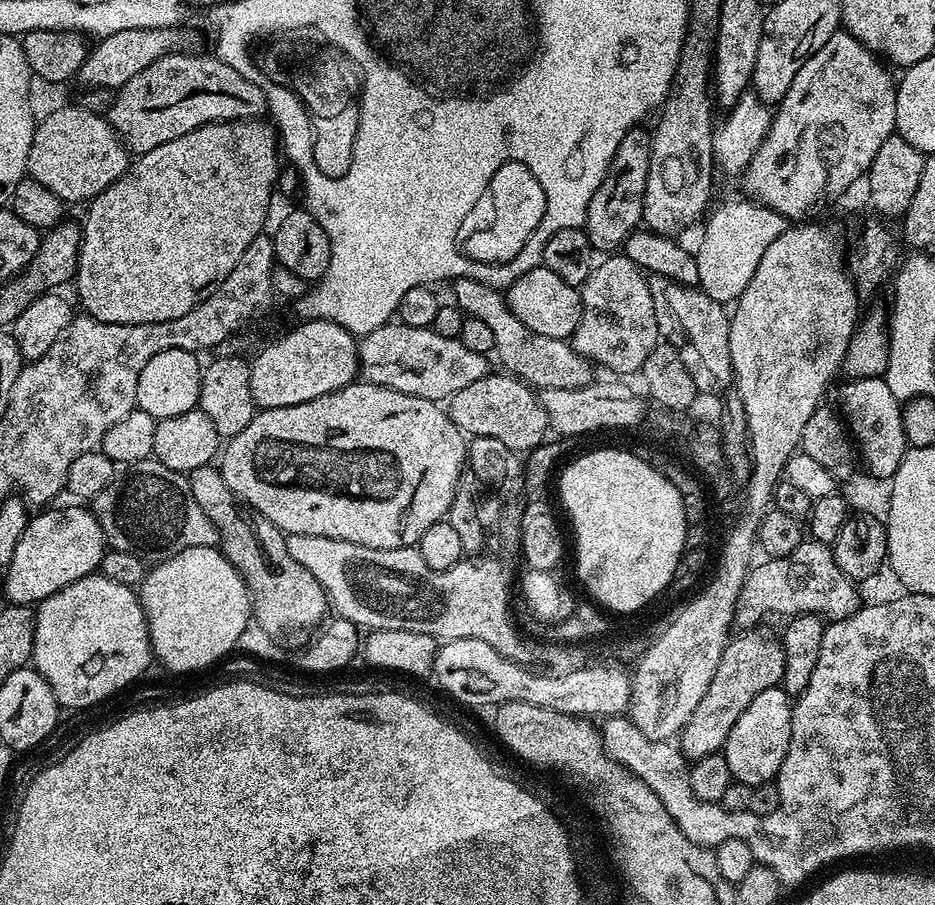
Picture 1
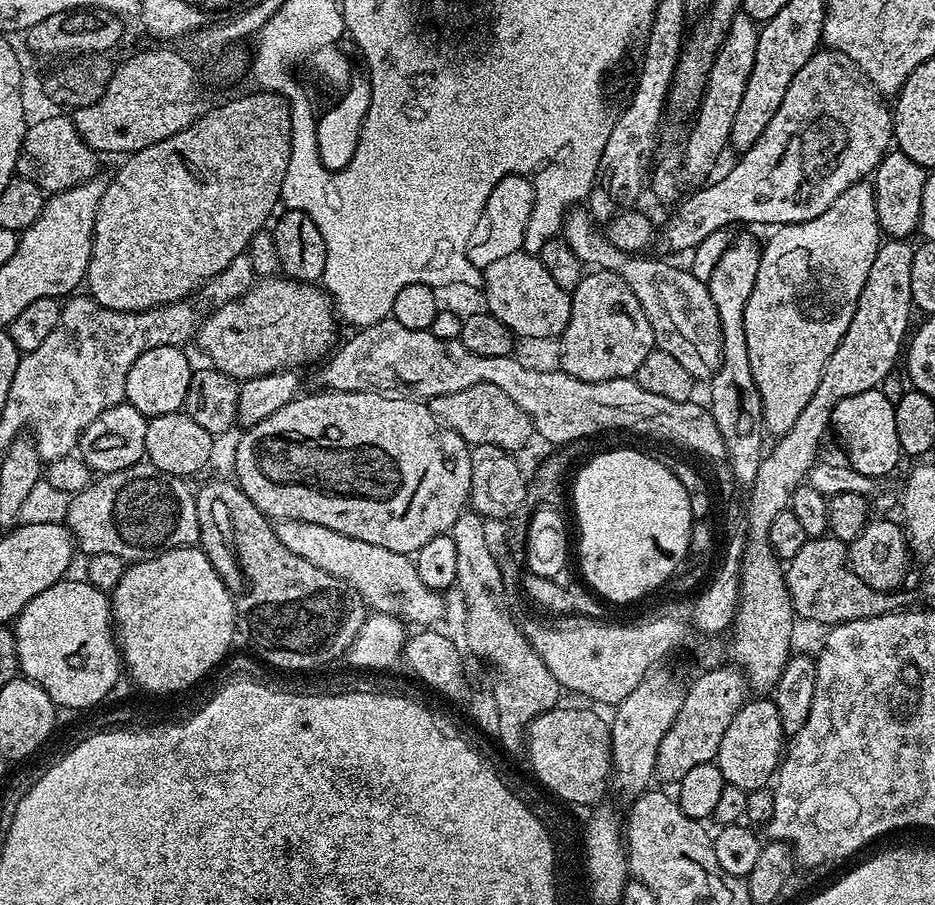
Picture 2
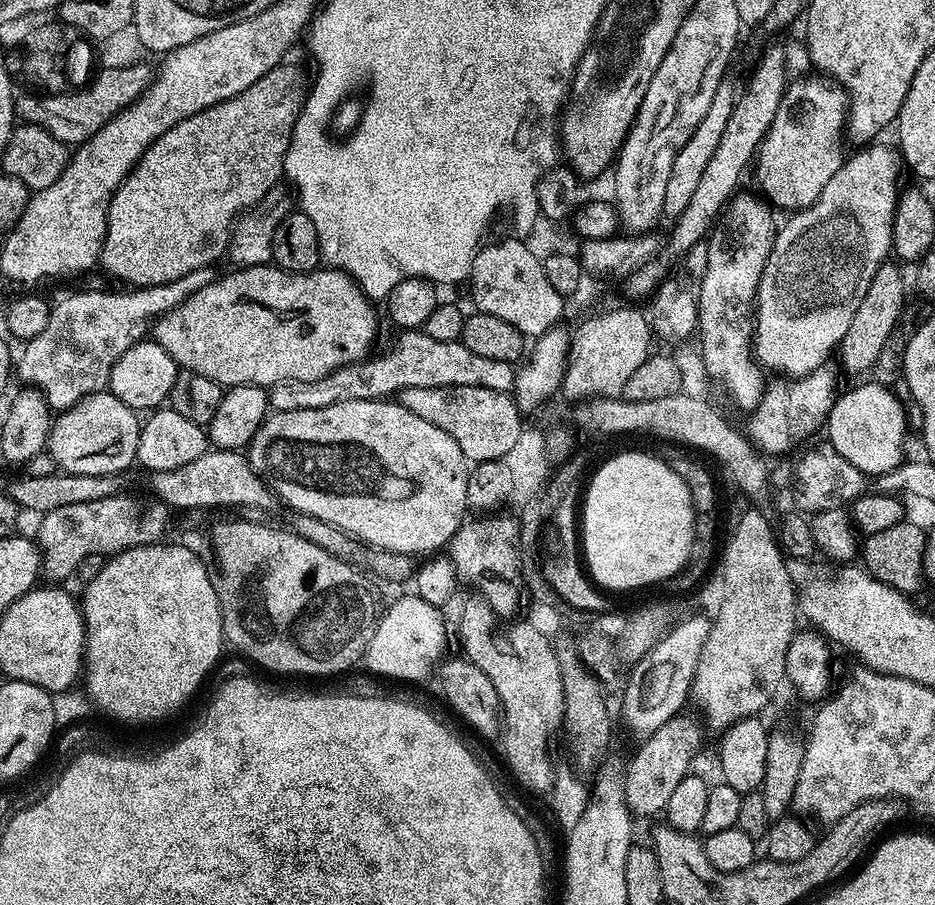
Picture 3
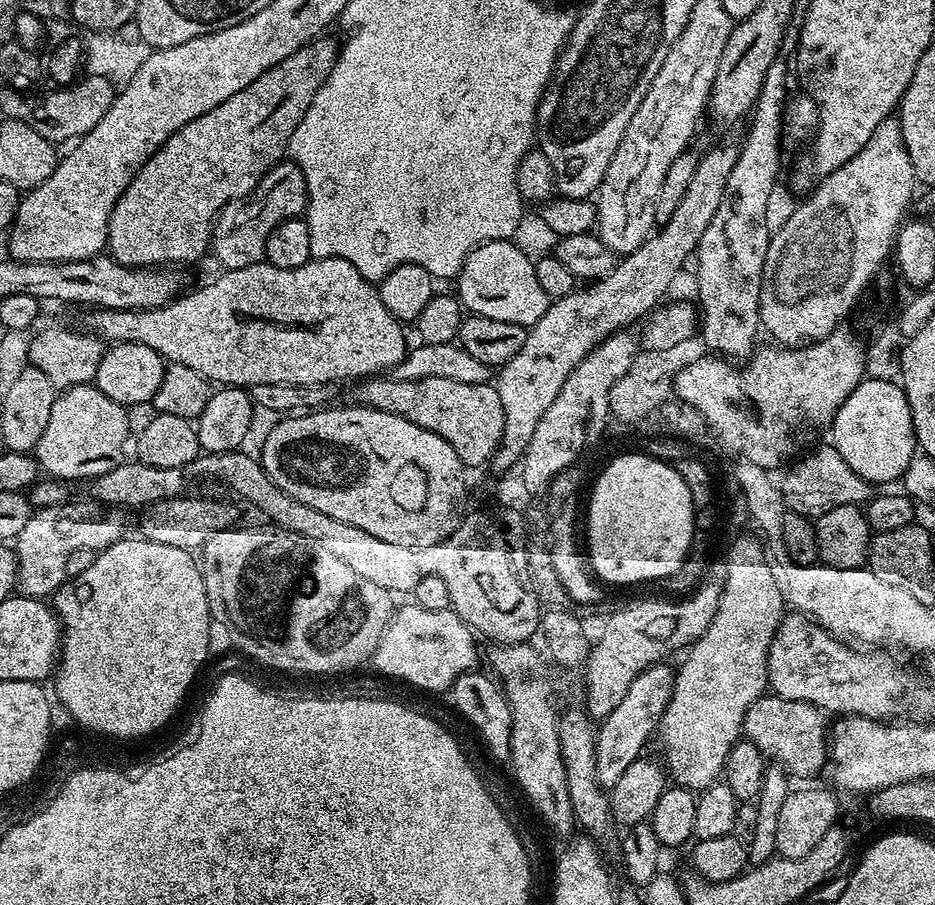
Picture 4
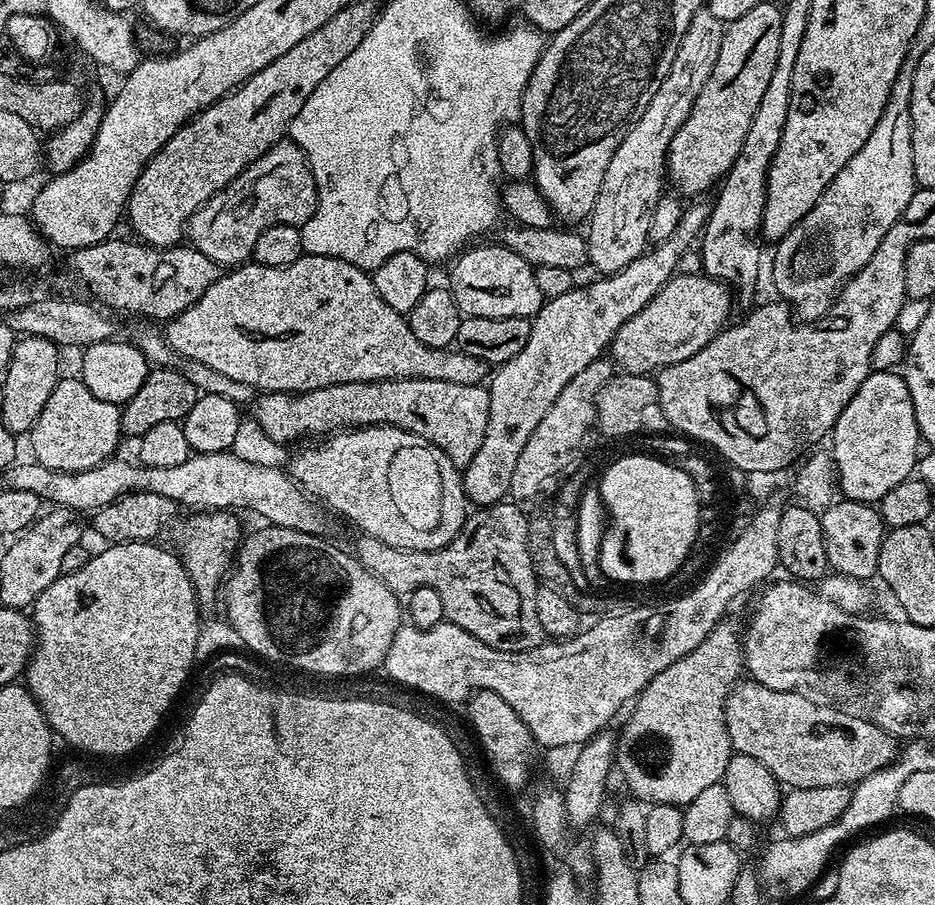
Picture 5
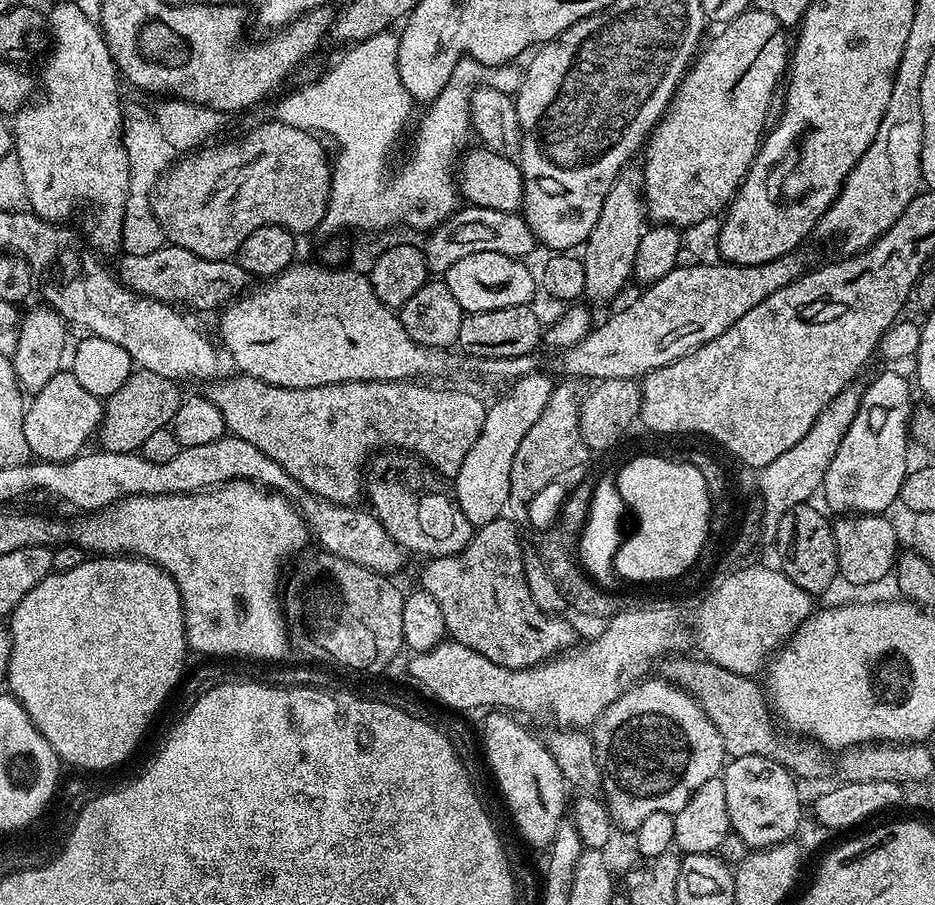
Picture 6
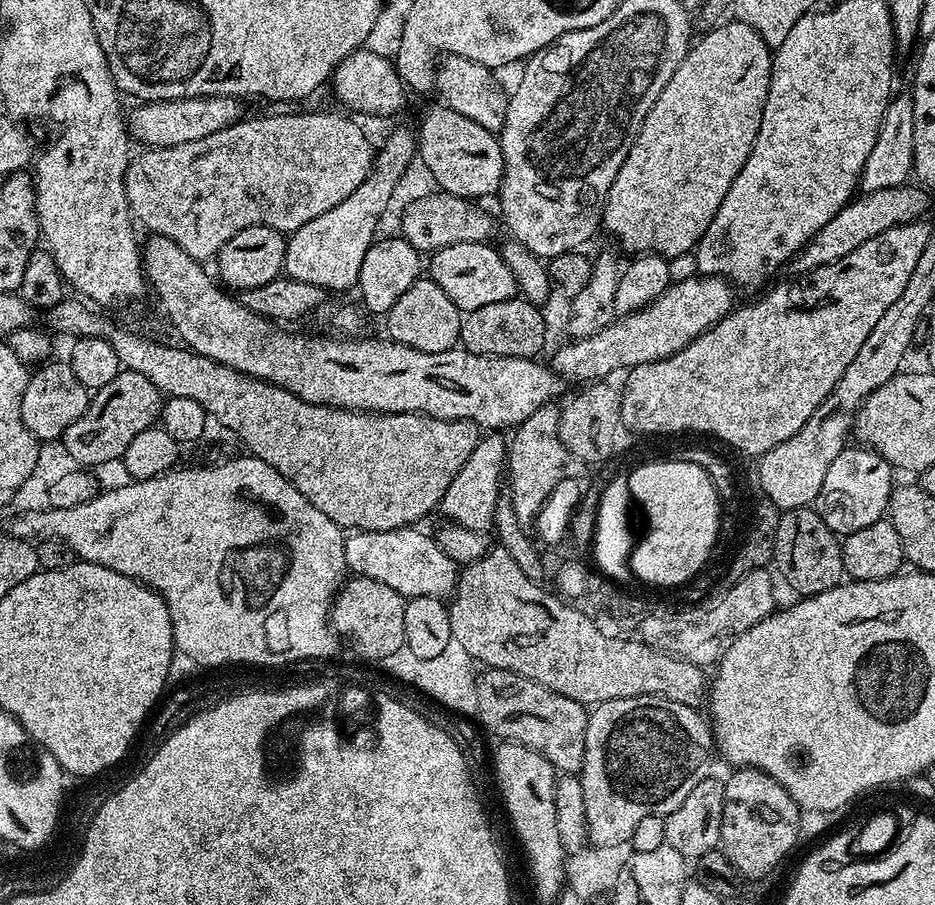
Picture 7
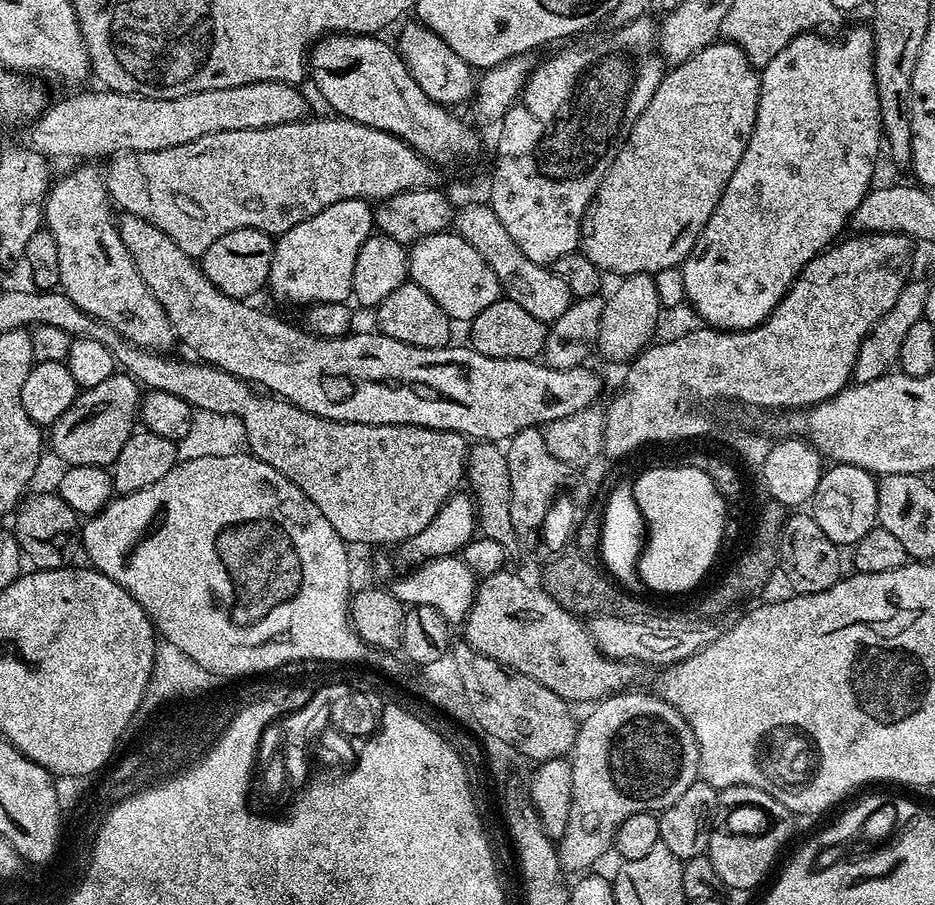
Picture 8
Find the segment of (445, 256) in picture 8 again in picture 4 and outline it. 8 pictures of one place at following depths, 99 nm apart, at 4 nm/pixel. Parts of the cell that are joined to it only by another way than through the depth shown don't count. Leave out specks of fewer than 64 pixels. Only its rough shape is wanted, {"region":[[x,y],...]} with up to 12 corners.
{"region":[[512,240],[468,253],[458,299],[471,315],[531,326],[550,303]]}

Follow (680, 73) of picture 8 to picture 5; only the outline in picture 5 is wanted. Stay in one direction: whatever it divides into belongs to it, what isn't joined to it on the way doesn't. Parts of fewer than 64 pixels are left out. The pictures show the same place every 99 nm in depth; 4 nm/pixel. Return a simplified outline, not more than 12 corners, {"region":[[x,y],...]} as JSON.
{"region":[[758,2],[668,147],[681,197],[723,181],[778,62],[784,14]]}

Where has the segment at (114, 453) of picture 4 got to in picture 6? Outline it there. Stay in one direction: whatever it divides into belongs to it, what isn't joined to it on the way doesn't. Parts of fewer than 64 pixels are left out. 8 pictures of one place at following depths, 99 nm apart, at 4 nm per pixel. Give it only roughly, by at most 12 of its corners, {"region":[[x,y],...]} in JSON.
{"region":[[58,371],[24,409],[29,453],[73,460],[97,435],[101,397]]}

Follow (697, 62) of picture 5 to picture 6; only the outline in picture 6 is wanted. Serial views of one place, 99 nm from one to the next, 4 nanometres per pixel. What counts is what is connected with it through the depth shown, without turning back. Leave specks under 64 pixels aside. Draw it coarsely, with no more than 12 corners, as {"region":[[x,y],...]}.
{"region":[[624,167],[582,245],[584,296],[632,280],[646,230],[642,172]]}

